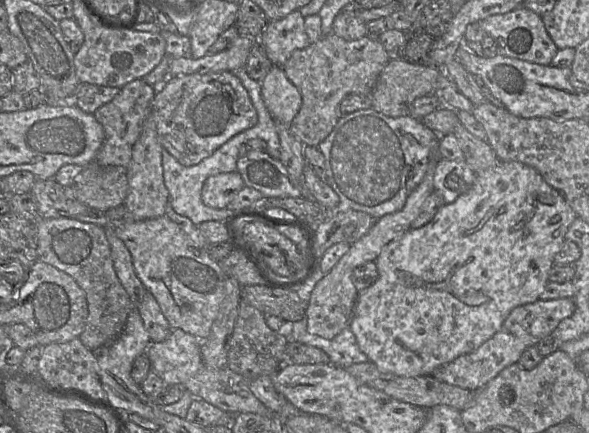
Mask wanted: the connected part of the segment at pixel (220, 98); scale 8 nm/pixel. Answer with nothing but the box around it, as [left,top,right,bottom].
[149,72,258,166]

